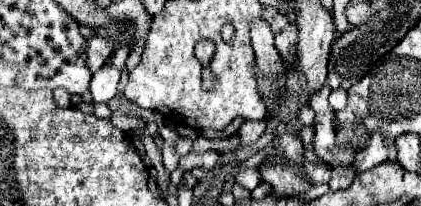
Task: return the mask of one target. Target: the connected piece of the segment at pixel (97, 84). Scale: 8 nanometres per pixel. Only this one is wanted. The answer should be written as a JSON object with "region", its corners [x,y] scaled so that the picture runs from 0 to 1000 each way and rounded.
{"region":[[[245,316],[216,383],[216,461],[226,500],[254,500],[278,461],[278,413],[287,383],[287,335],[273,316]]]}

